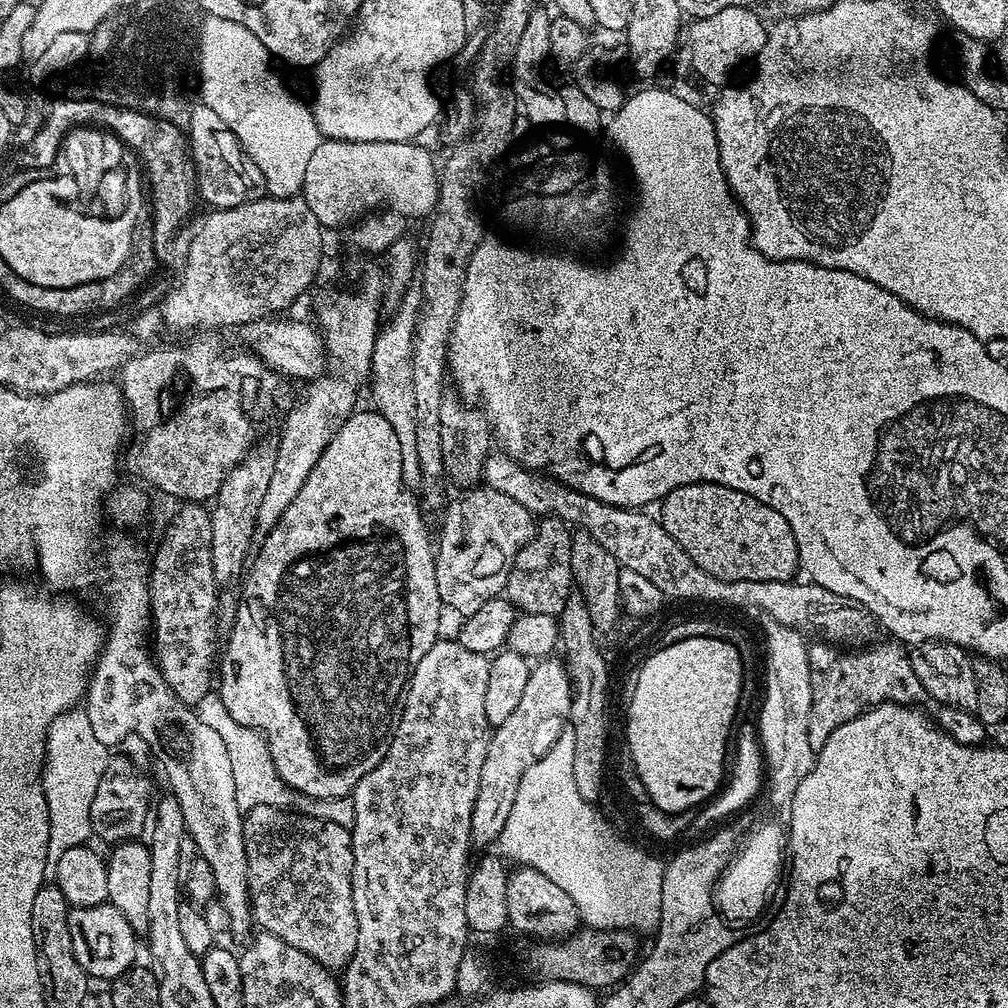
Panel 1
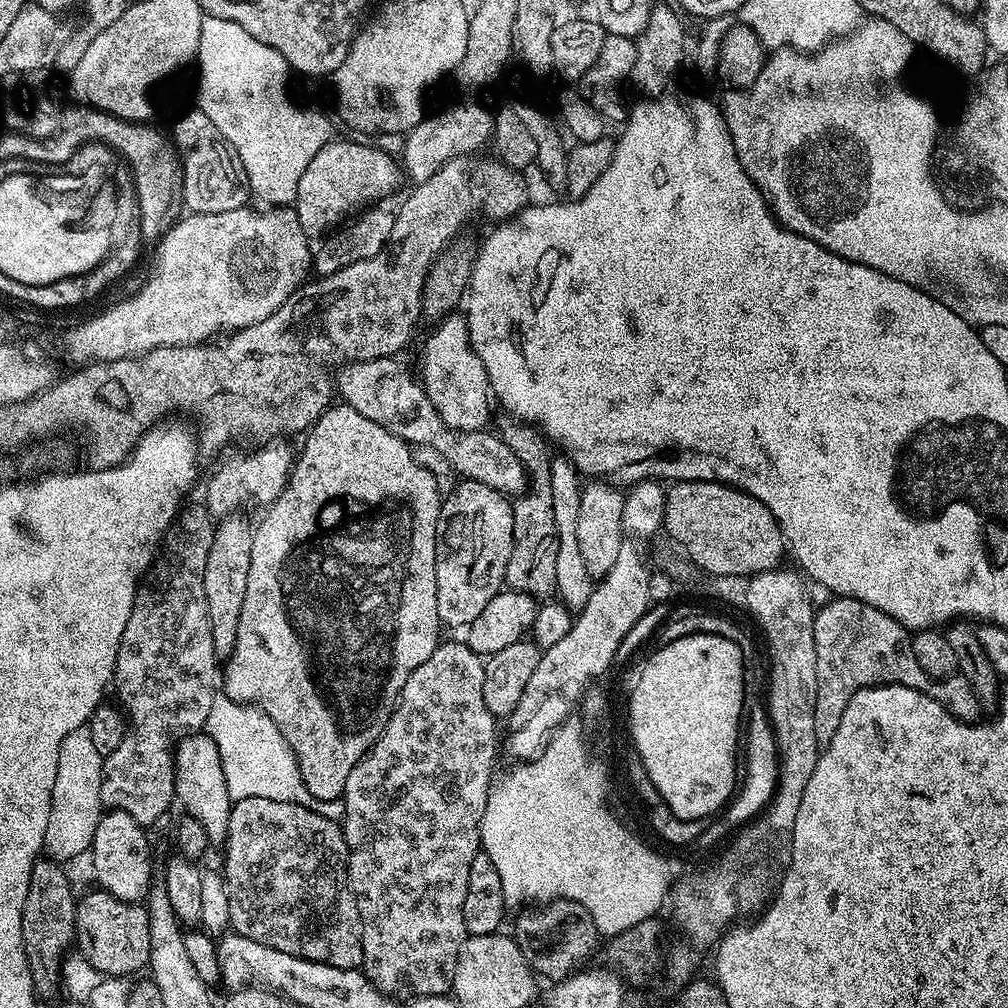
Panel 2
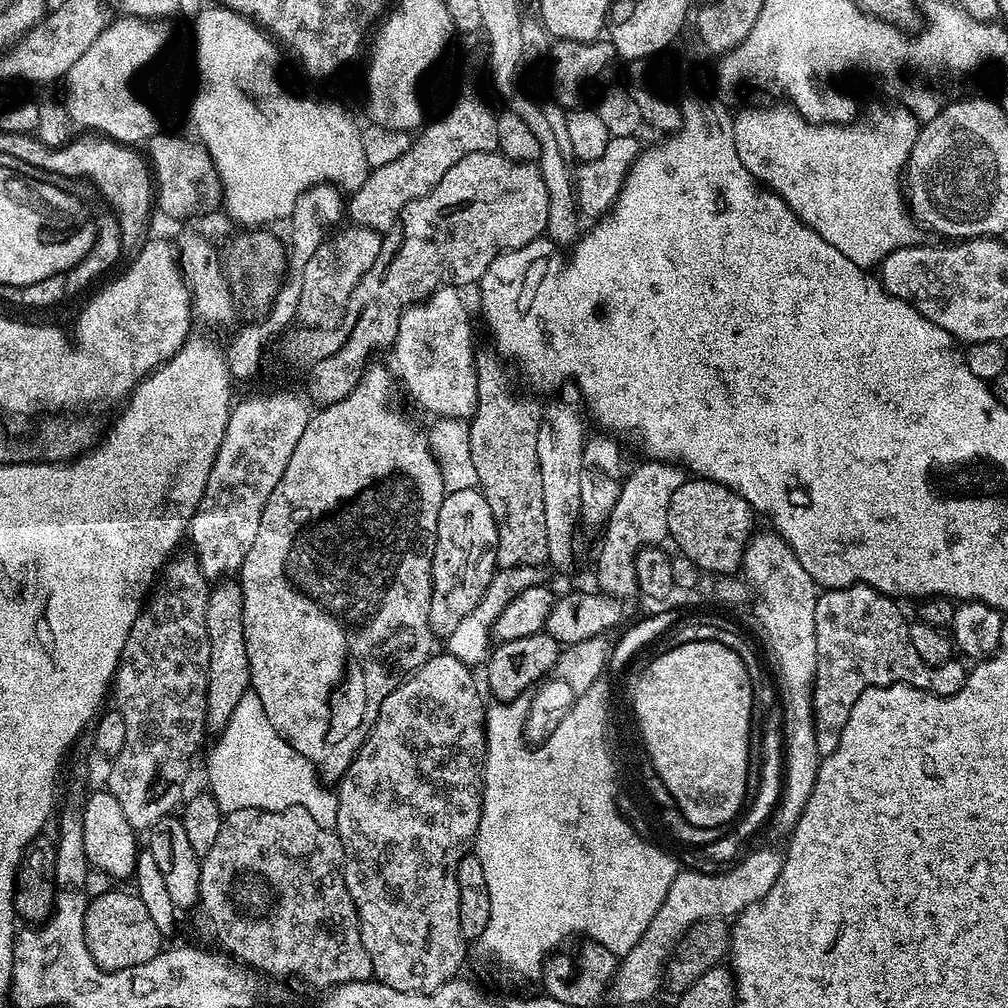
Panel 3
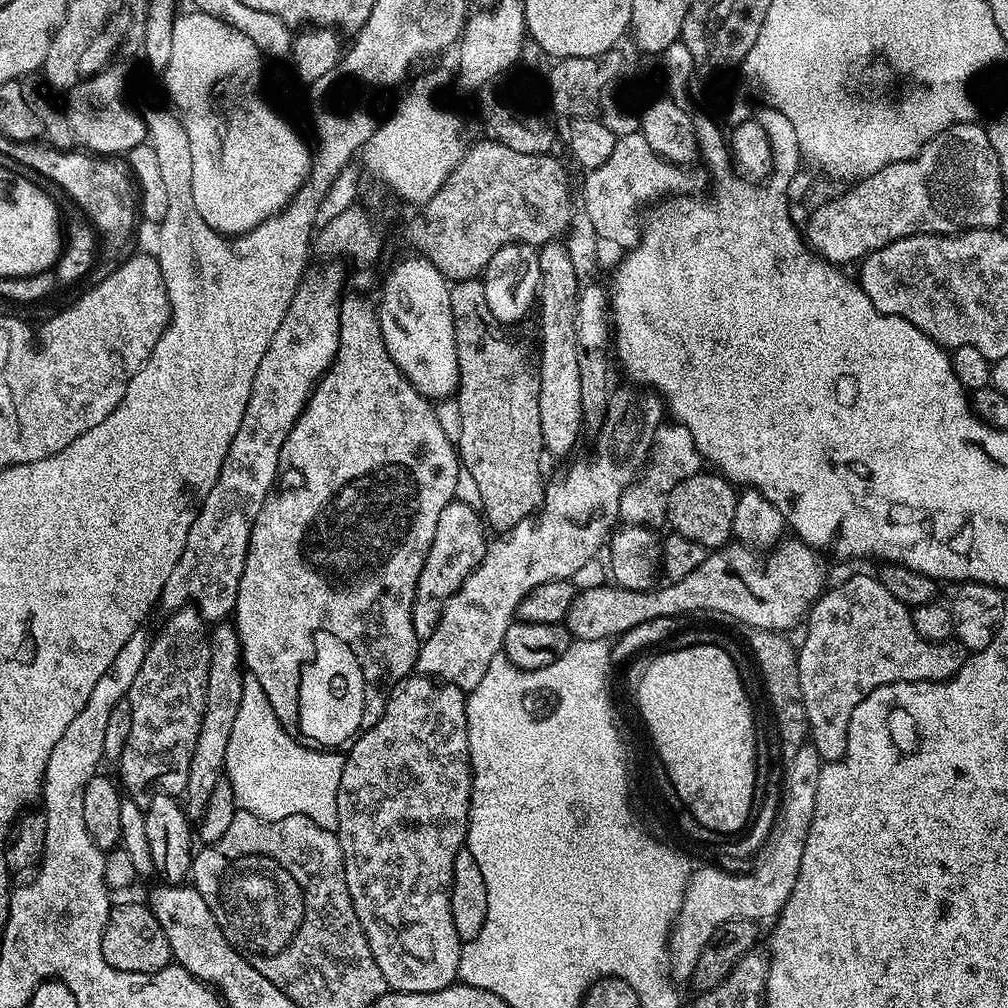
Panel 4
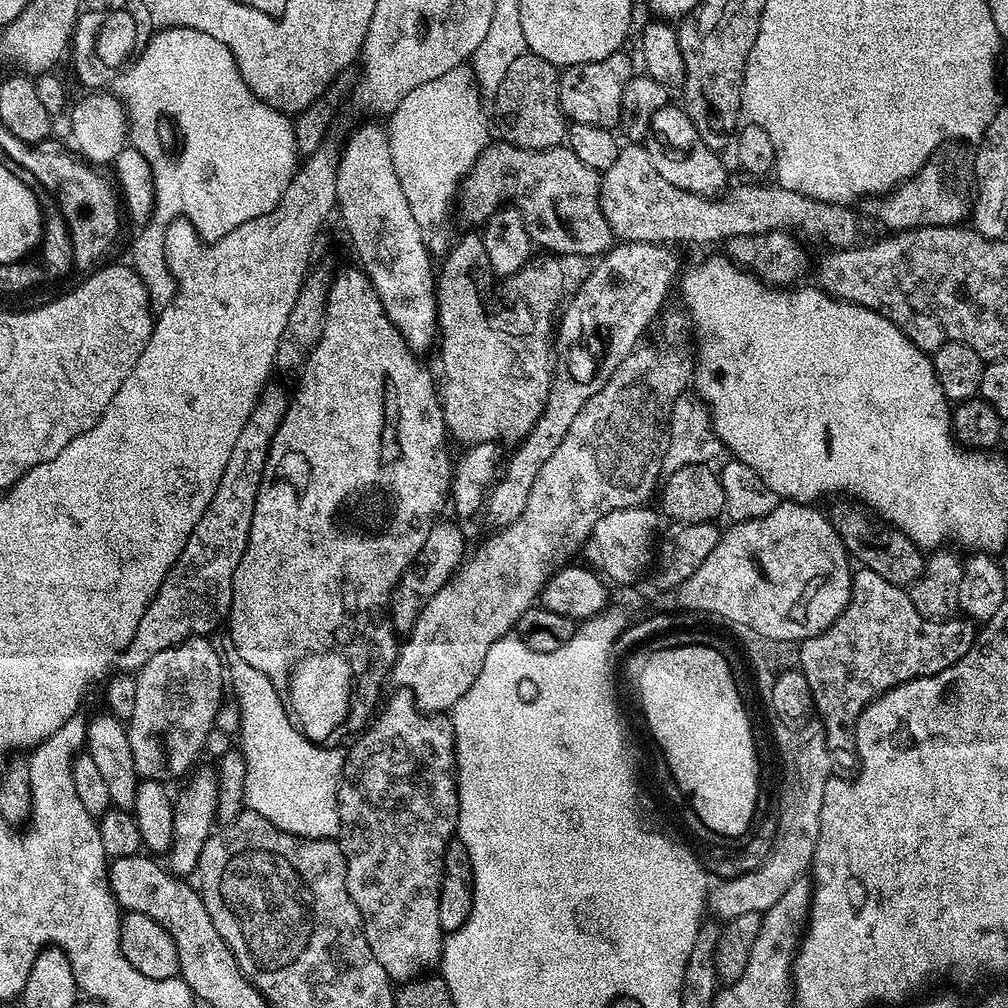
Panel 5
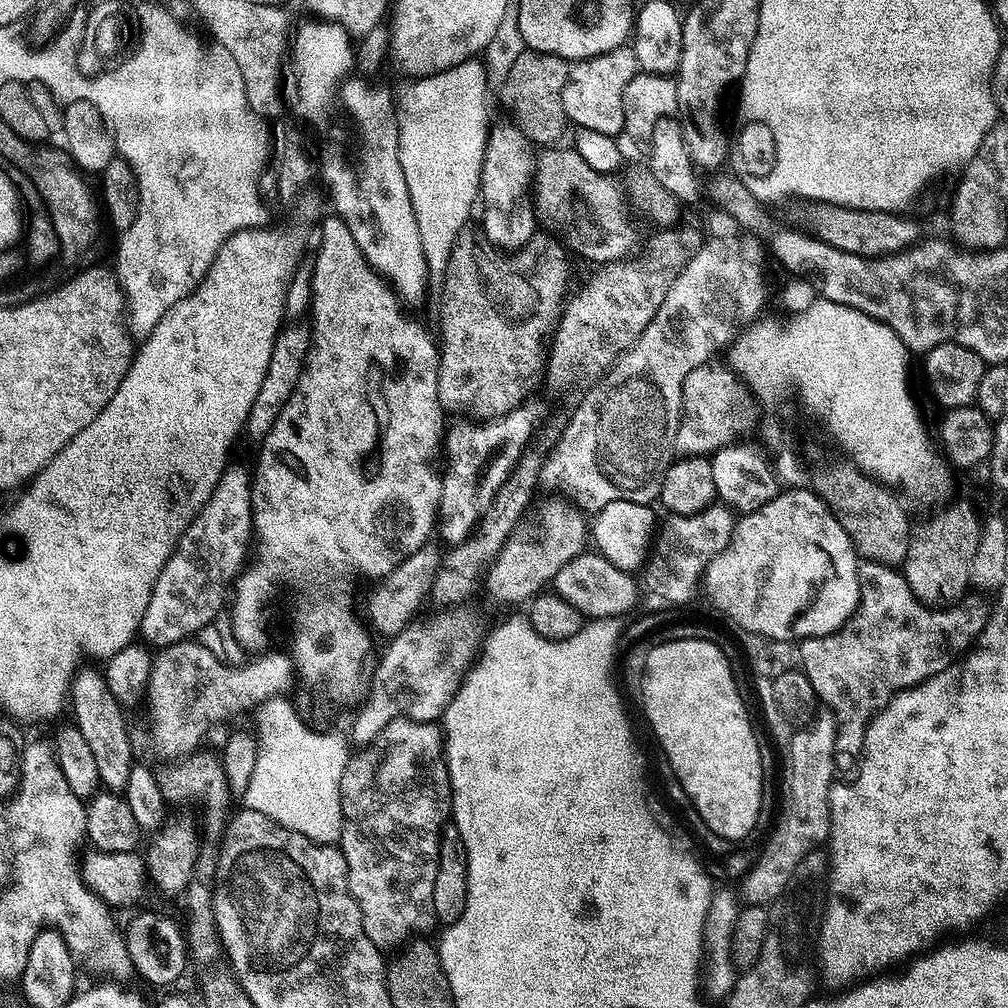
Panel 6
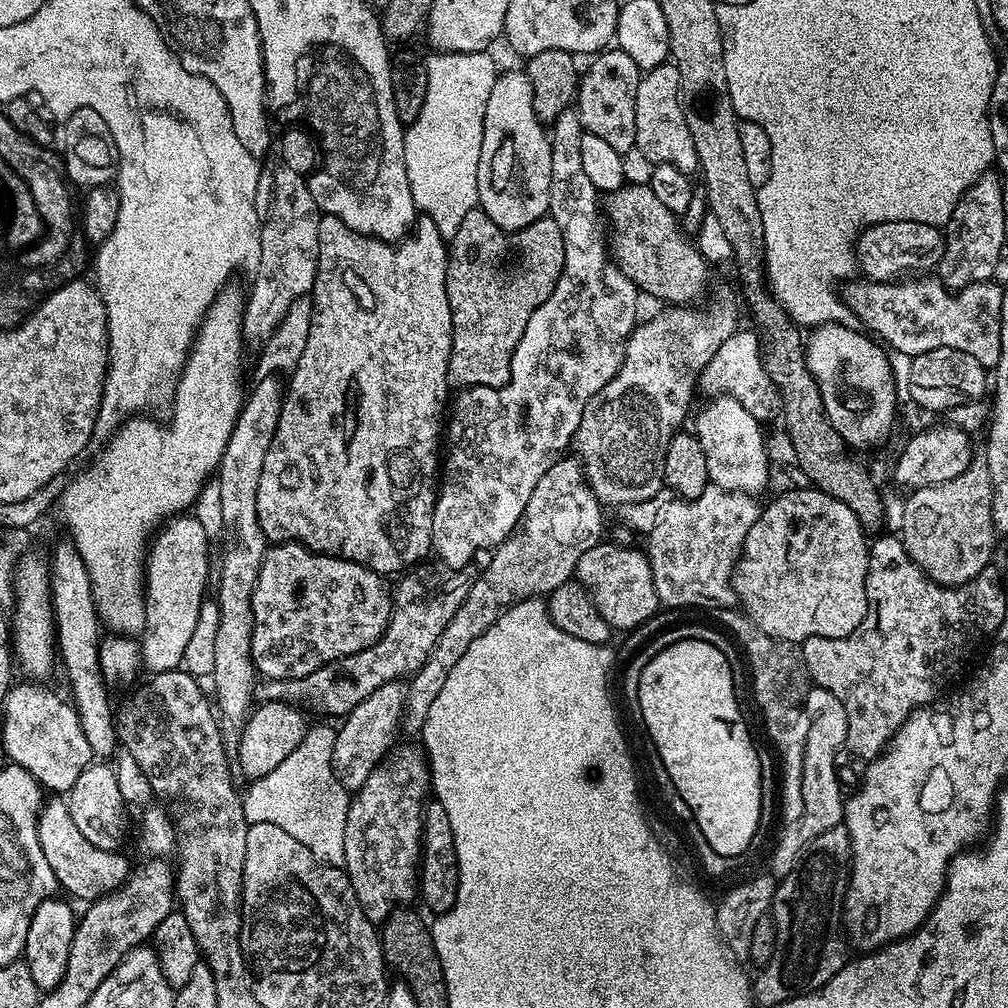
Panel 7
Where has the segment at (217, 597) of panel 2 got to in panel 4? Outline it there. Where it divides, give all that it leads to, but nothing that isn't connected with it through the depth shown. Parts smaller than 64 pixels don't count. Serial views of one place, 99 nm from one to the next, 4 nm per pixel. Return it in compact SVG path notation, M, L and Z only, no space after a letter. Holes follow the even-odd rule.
M217 623L211 629L208 645L210 674L206 678L206 706L202 714L198 742L190 758L190 774L183 793L186 797L183 801L184 811L192 822L199 821L210 802L210 794L214 794L214 786L218 786L218 782L225 779L226 746L230 746L230 733L234 730L234 721L238 719L238 706L242 704L242 686L246 675L246 665L240 650L240 636L236 633L235 623Z

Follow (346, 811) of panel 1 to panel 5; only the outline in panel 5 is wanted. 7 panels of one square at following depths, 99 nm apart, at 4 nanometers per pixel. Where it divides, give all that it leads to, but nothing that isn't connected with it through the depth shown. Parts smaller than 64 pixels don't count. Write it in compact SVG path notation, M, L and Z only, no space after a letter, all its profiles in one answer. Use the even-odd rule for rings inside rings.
M225 639L222 644L222 660L226 665L226 680L230 692L236 695L236 704L240 707L240 741L238 747L246 758L246 786L244 803L251 811L262 814L274 827L306 840L331 840L339 837L340 815L338 814L338 790L340 776L344 772L346 759L343 751L332 746L321 746L305 738L303 732L292 722L284 700L274 690L270 678L262 670L254 670L234 646L234 642Z

